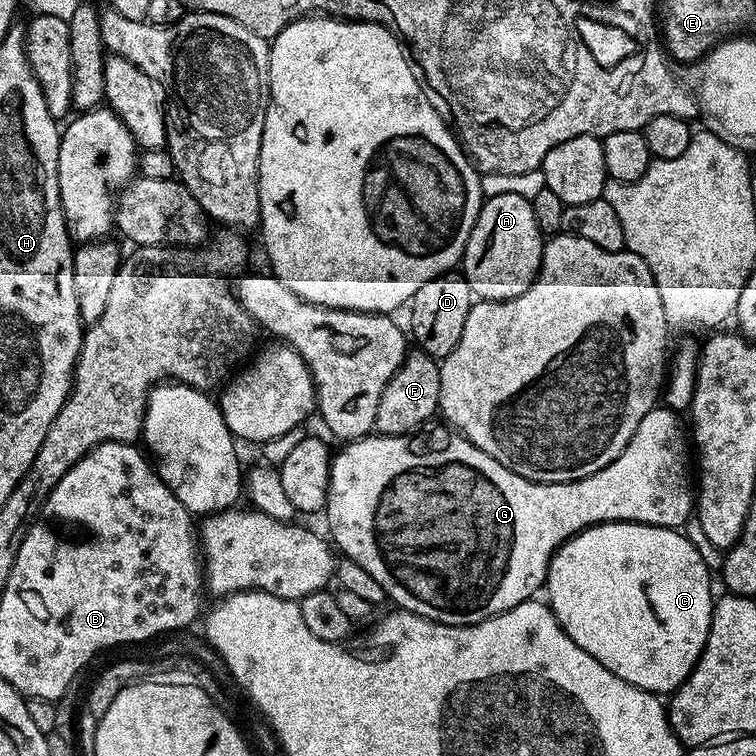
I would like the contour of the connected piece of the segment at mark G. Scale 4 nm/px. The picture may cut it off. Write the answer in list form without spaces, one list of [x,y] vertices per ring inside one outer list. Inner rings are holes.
[[[657,406],[638,422],[638,430],[634,430],[634,438],[626,446],[626,450],[610,466],[602,466],[594,474],[590,474],[581,480],[575,480],[569,484],[533,484],[531,480],[514,474],[502,462],[490,458],[478,446],[471,444],[468,439],[451,427],[432,428],[417,431],[407,436],[382,436],[369,434],[361,440],[349,440],[332,458],[330,470],[330,482],[328,483],[328,503],[326,505],[326,517],[328,516],[328,528],[332,531],[330,540],[337,549],[344,551],[343,555],[349,560],[358,562],[378,586],[382,586],[385,597],[393,600],[397,609],[413,612],[427,620],[433,620],[436,624],[453,624],[454,626],[466,626],[477,624],[491,616],[502,614],[522,602],[533,599],[536,592],[545,587],[548,579],[548,563],[556,549],[564,541],[583,532],[585,528],[592,528],[596,524],[653,524],[659,528],[683,529],[689,519],[694,516],[694,476],[688,473],[688,452],[690,456],[690,444],[686,439],[686,428],[680,425],[680,420],[675,411],[667,406]]]

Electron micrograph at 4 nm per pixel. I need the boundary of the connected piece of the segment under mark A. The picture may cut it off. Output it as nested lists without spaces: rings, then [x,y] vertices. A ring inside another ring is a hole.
[[[500,192],[497,196],[490,197],[489,200],[487,197],[480,205],[480,213],[474,222],[474,230],[466,242],[462,261],[462,275],[471,286],[473,297],[481,300],[518,298],[518,294],[522,294],[536,280],[545,243],[545,237],[534,218],[531,199],[527,195],[519,196],[516,192]]]

